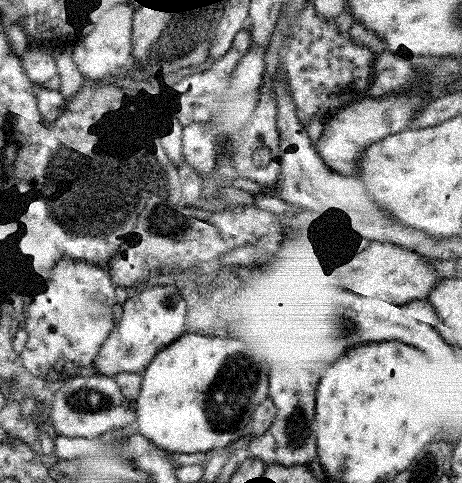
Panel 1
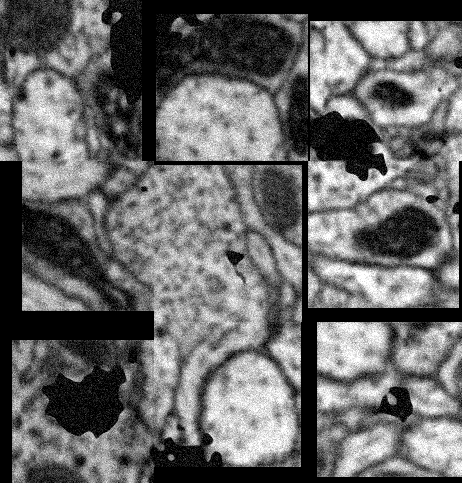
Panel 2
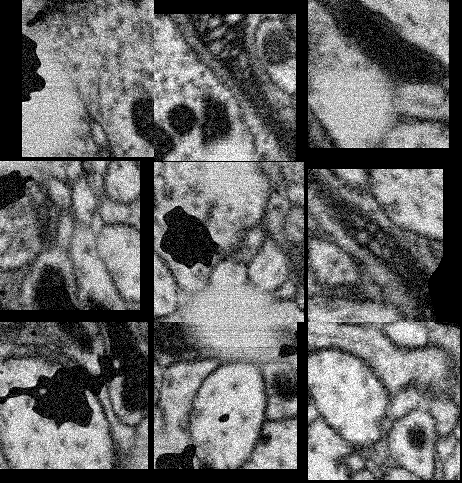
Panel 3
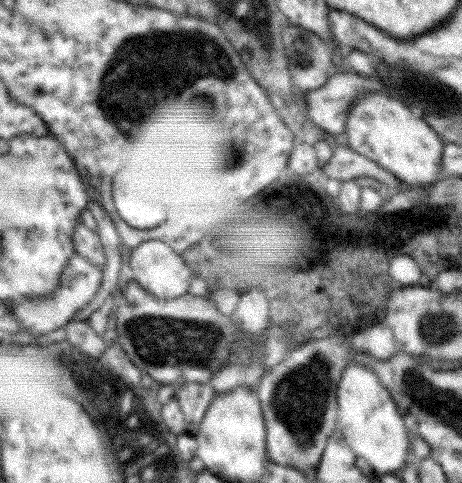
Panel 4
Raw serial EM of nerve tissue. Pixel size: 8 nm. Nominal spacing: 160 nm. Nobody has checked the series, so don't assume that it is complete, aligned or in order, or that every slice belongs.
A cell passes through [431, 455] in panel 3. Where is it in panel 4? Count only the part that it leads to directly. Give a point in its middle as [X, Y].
[433, 479]

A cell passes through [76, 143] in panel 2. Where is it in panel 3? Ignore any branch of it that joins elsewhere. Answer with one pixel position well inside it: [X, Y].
[330, 262]

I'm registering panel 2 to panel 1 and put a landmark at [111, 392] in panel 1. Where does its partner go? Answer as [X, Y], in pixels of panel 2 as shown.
[336, 78]

